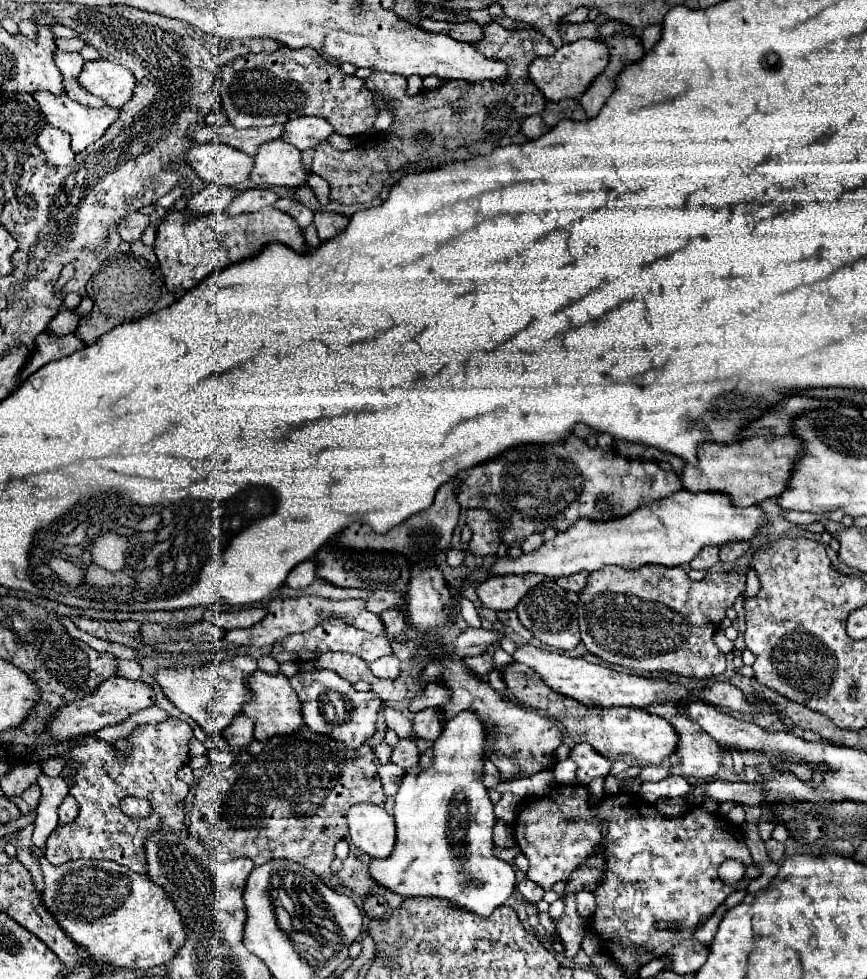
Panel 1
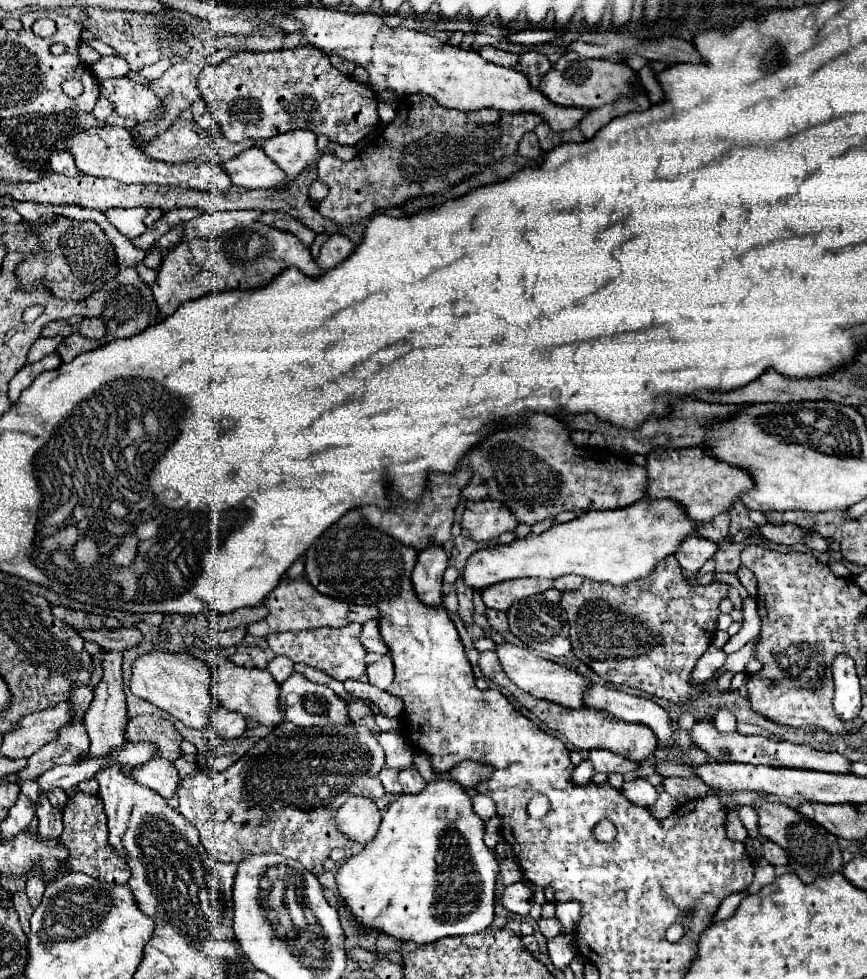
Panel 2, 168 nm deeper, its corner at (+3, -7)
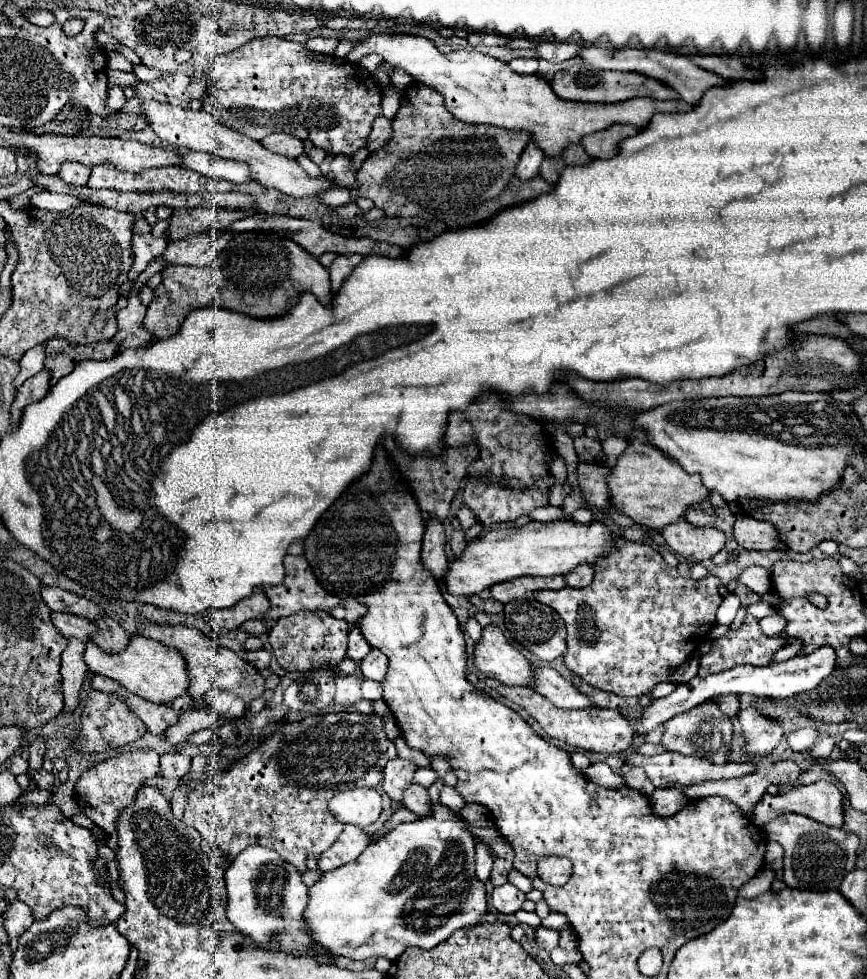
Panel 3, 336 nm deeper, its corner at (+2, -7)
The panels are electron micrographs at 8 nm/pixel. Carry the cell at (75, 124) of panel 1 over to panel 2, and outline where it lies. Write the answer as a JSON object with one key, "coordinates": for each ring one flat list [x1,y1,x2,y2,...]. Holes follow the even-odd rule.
{"coordinates":[[107,125,103,129,89,129,83,133,75,133,69,139,69,153,75,157,75,165,93,177,111,177,121,183,139,183,139,185,177,185,185,189,197,189,197,191,227,191,231,187,229,175,221,171,219,165,215,163,183,163,183,165,173,165,173,163,161,163,145,157,135,143,131,141,131,135,123,127,113,127]]}

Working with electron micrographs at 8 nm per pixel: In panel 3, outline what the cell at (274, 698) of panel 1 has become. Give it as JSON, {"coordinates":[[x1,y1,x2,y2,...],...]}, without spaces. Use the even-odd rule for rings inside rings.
{"coordinates":[[144,625,142,629,144,637,150,637,166,647,176,647,188,661,188,673,190,673,190,695,192,699,206,697,210,689,230,691,236,693,244,703,250,703,258,699,266,691,266,677,258,673,256,667,248,665,238,653,216,645,212,639,204,637,200,631,190,627,162,627,162,625]]}

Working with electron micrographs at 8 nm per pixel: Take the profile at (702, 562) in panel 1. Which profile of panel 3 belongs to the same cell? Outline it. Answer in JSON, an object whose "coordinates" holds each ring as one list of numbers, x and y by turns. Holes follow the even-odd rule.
{"coordinates":[[678,521,660,533,668,547,688,563,706,561,724,547,724,533,716,527,694,527,688,521]]}

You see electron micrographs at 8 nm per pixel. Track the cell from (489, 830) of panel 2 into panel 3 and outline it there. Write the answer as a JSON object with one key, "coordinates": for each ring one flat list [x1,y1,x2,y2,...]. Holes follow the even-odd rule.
{"coordinates":[[476,841,476,873,478,879,488,881,492,871,492,847,484,841]]}

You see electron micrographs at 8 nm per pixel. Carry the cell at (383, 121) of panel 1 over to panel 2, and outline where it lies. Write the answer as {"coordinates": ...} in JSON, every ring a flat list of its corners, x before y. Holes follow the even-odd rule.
{"coordinates":[[379,101,379,103,377,104,377,110,378,110,380,119,384,123,389,124,396,117,397,111,395,106,392,104,386,104,382,101]]}

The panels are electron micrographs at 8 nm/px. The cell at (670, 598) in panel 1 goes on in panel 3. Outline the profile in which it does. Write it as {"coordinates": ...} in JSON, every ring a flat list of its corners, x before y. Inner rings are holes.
{"coordinates":[[626,541,622,549,614,549,614,557,608,557,602,565,598,565,588,587,562,587,558,591,546,589,540,591,536,599,554,607,564,619,568,629,568,649,564,653,564,661,576,675,580,675,586,683,620,697,640,697,650,693,658,683,670,681,672,671,684,665,708,639,708,631,716,625,716,609,722,603,718,587,718,577,708,575,706,579,694,583,680,577,678,569,670,567,650,545]]}

